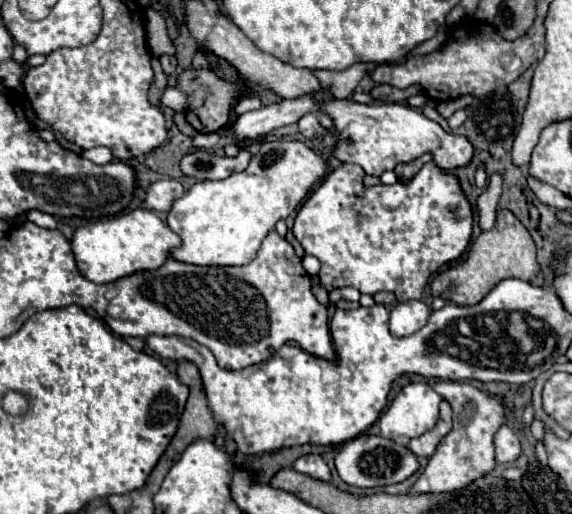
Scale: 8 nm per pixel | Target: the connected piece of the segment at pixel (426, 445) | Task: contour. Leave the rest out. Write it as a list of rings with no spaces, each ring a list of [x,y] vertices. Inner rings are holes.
[[[443,400],[443,402],[441,402],[441,414],[439,414],[437,426],[435,426],[431,432],[427,432],[427,434],[423,434],[423,436],[419,436],[419,438],[413,438],[413,440],[409,442],[411,452],[417,454],[417,456],[421,456],[421,458],[429,458],[429,456],[437,450],[439,442],[451,432],[451,426],[453,426],[451,406]]]

